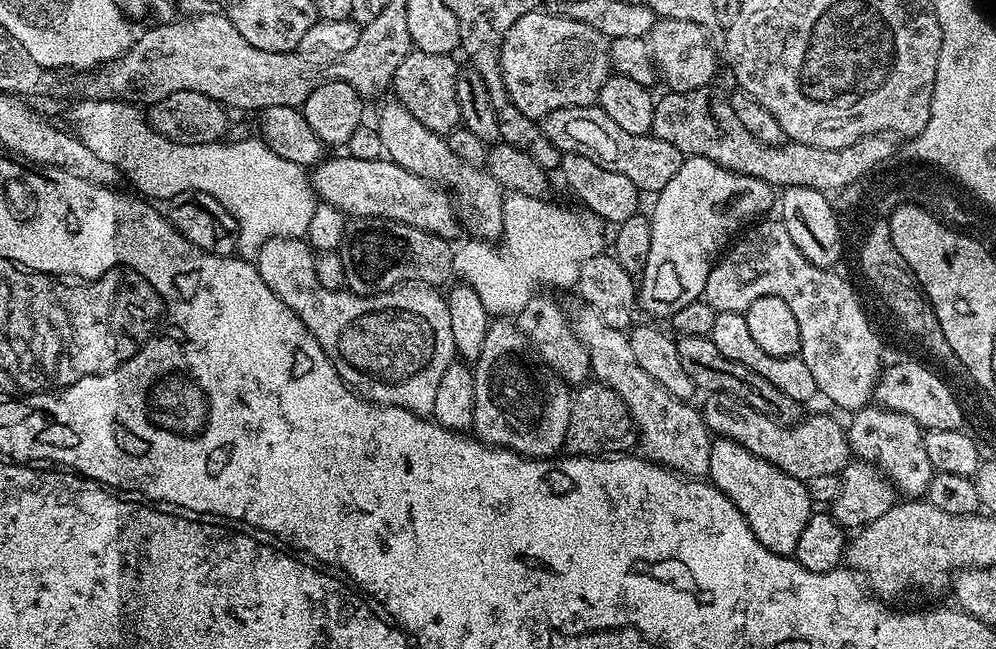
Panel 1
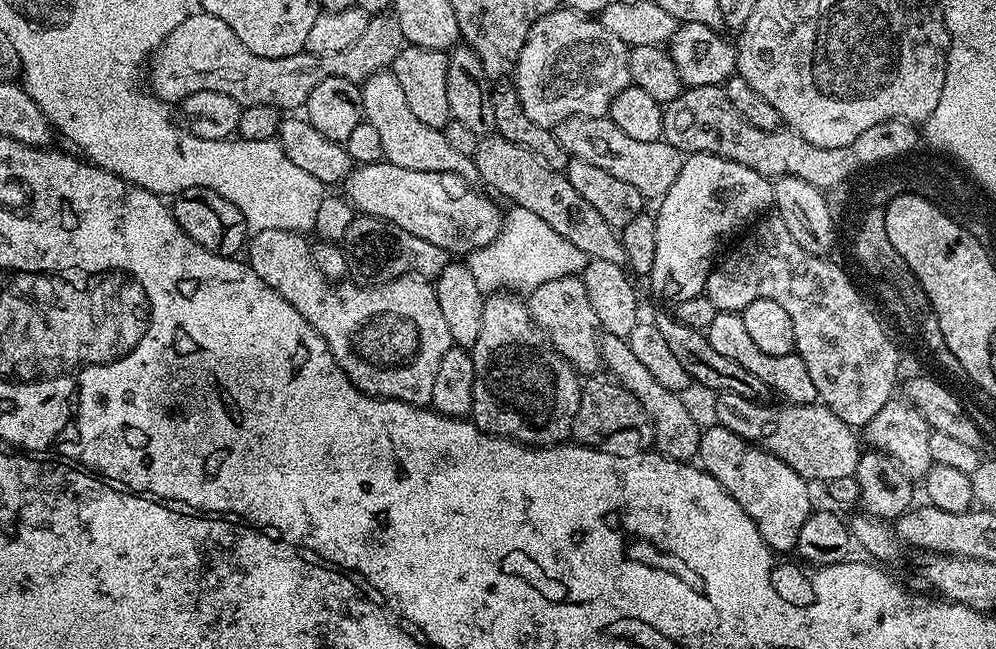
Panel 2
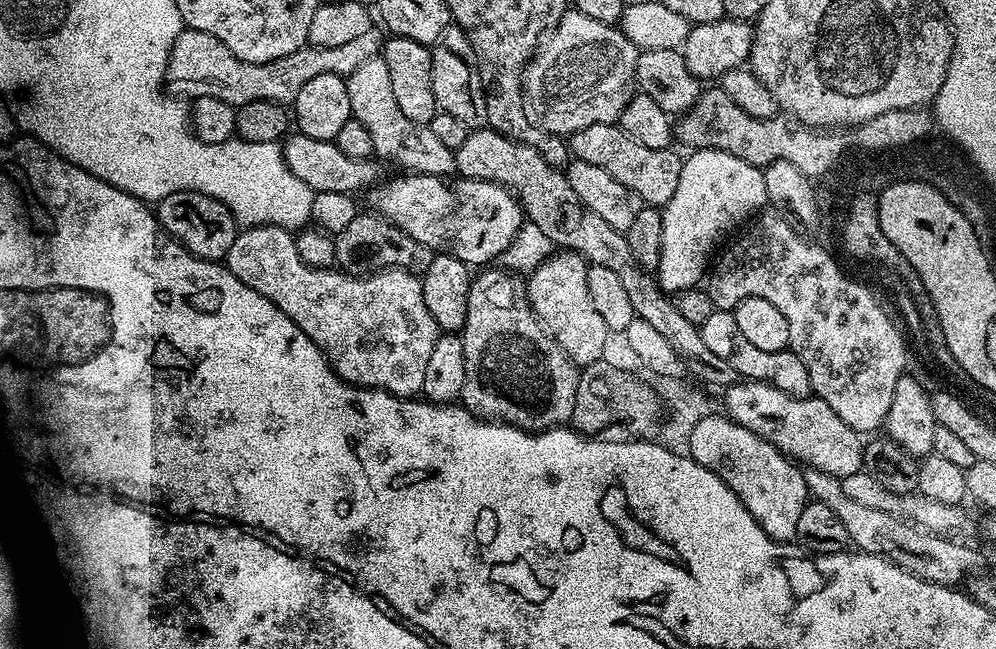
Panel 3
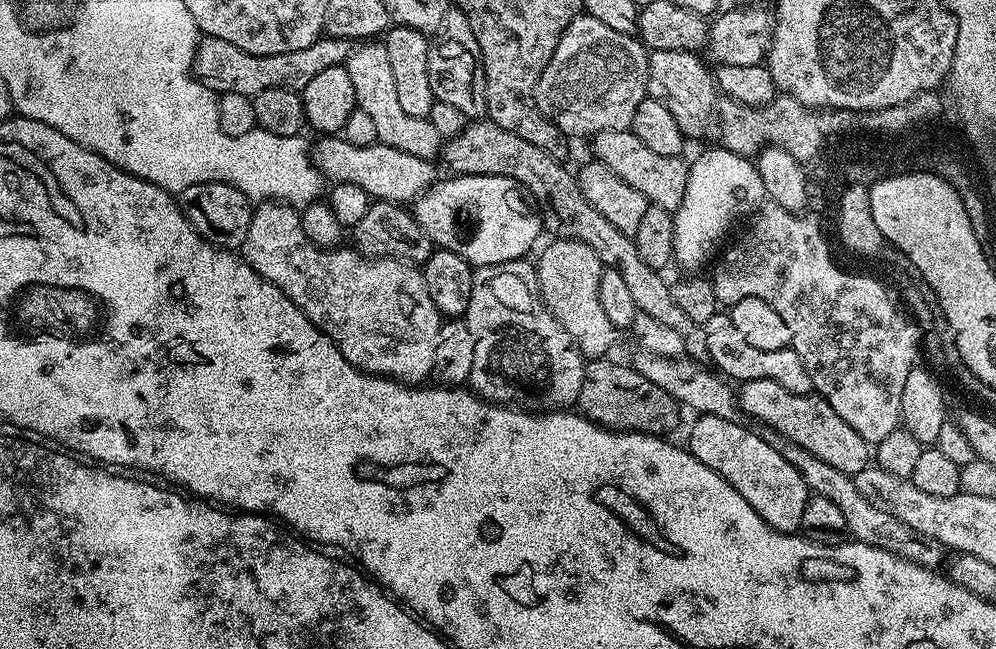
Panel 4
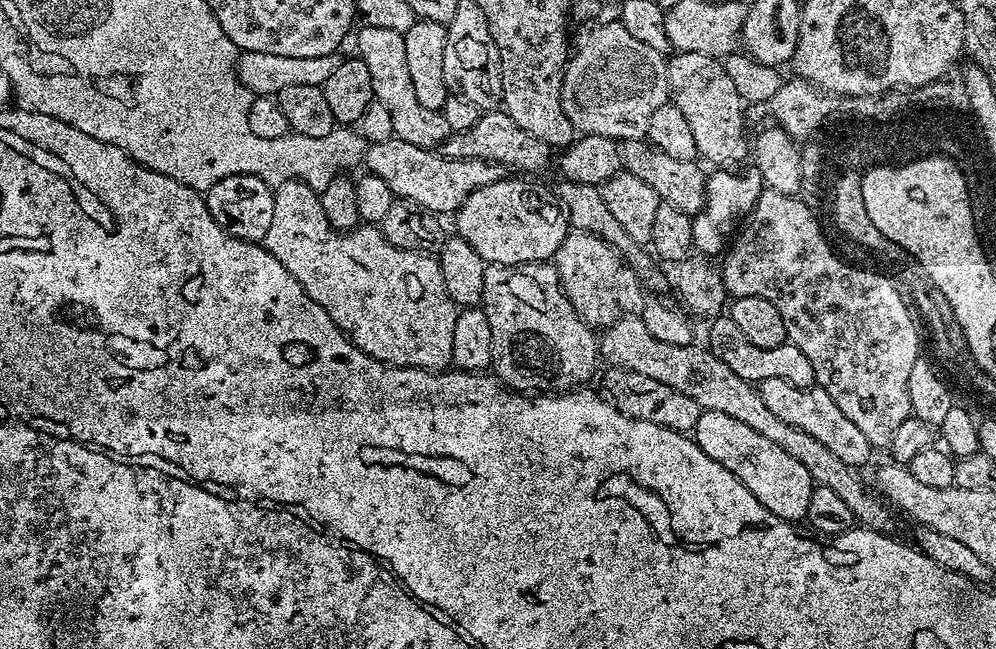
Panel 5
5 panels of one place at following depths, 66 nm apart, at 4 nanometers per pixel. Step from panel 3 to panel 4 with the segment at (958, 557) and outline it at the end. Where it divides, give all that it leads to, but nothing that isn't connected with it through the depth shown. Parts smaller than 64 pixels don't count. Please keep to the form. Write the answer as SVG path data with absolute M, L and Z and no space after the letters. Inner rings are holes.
M757 423L754 431L766 443L774 446L774 450L778 450L782 454L782 458L786 458L786 462L790 462L790 466L794 466L800 471L809 493L829 499L830 502L834 502L838 506L838 509L842 512L842 517L845 518L844 527L847 535L851 539L859 540L861 544L874 546L878 550L886 550L898 558L909 560L915 564L936 566L936 563L939 562L942 548L935 540L923 536L922 533L915 532L906 523L894 518L893 515L870 506L866 499L862 498L862 494L858 492L853 477L846 475L842 470L834 470L834 466L830 466L828 462L822 462L820 458L814 458L814 454L810 454L808 450L802 450L797 444L785 440L775 430L769 428L767 423Z

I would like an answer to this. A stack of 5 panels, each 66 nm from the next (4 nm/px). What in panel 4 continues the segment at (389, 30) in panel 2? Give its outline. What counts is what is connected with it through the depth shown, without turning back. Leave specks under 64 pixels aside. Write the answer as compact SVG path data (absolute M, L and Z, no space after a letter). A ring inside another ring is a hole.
M203 37L197 45L193 75L217 94L240 93L251 98L267 88L303 90L314 74L320 74L335 64L343 65L348 48L350 44L347 40L321 38L306 46L306 50L294 50L290 54L250 55L225 39Z

